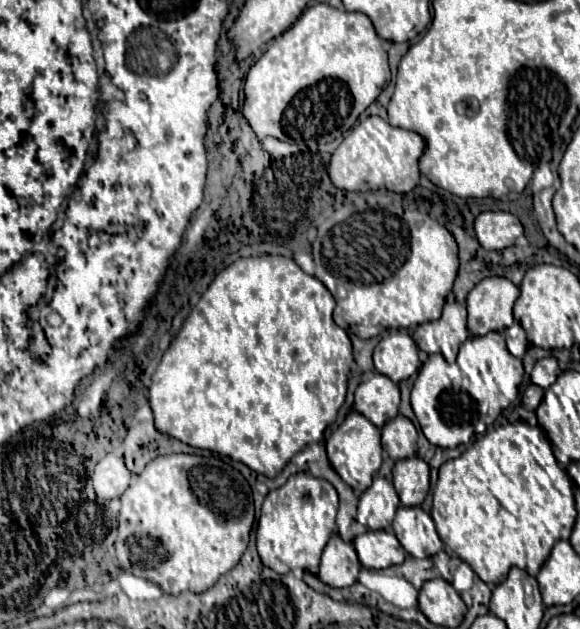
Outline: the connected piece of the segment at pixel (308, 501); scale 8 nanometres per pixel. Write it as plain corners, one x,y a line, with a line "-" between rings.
306,472
290,476
288,482
272,490
262,504
256,530
256,546
262,562
278,574
286,574
294,568
304,568
317,574
320,554
336,528
336,510
338,494
330,482

